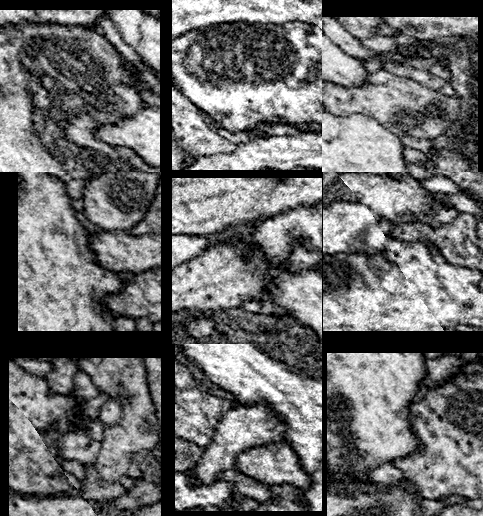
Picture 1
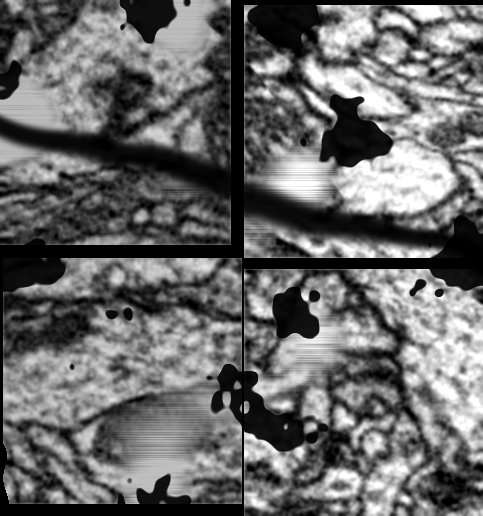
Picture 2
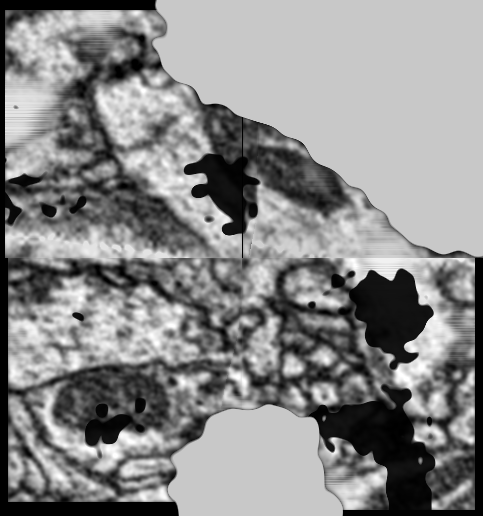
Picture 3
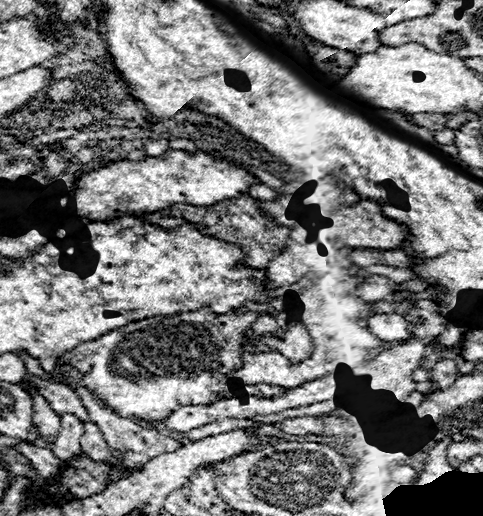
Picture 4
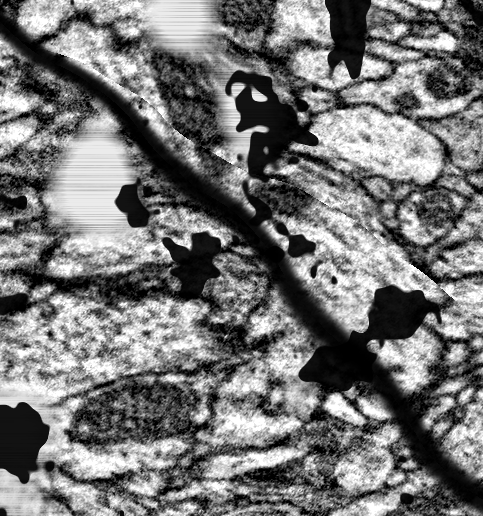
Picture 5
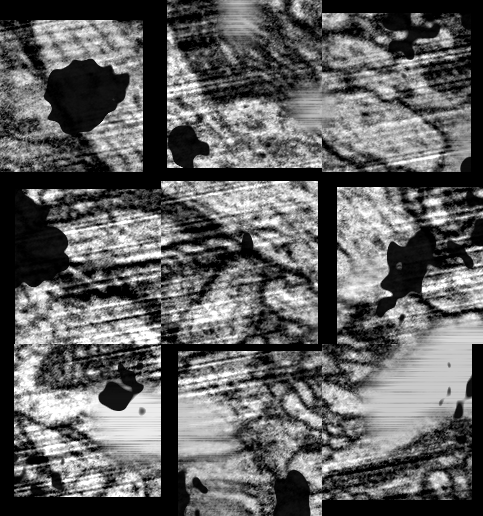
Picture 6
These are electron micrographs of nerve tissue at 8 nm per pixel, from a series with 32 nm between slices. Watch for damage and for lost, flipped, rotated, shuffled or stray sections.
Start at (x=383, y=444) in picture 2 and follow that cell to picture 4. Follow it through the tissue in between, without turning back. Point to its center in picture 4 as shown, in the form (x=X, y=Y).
(x=392, y=329)

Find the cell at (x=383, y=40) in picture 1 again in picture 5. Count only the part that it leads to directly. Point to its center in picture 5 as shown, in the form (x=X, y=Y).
(x=392, y=33)

